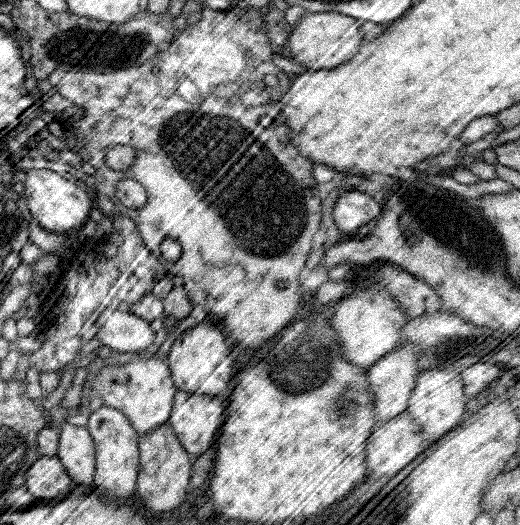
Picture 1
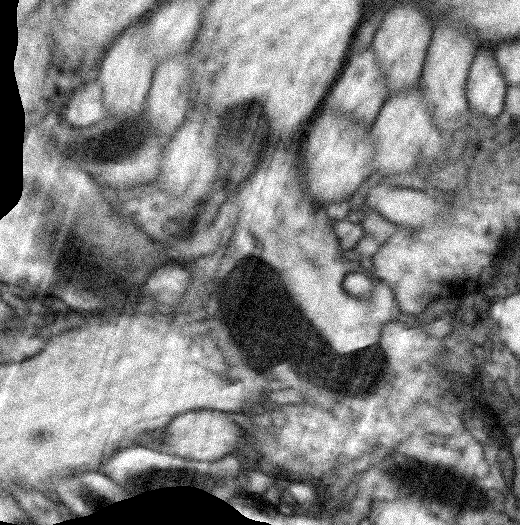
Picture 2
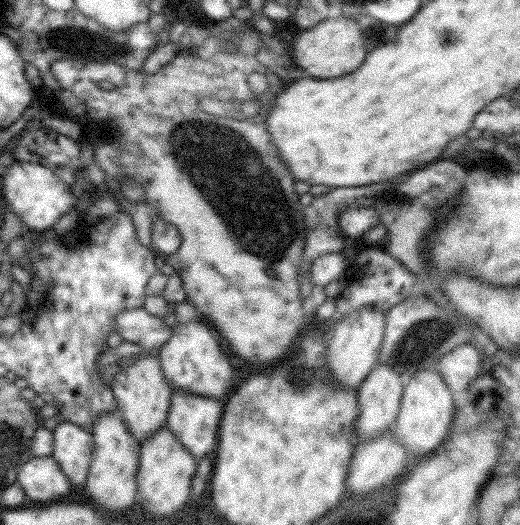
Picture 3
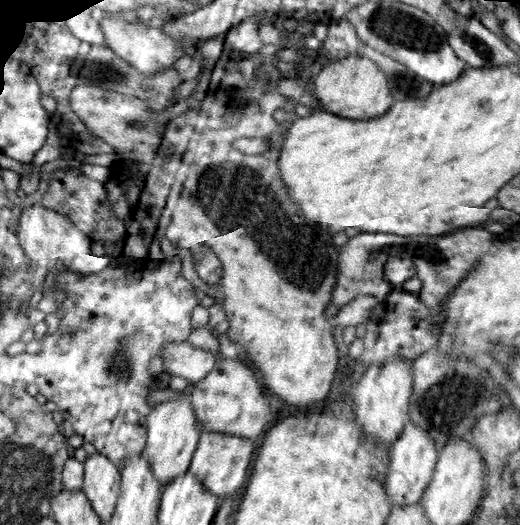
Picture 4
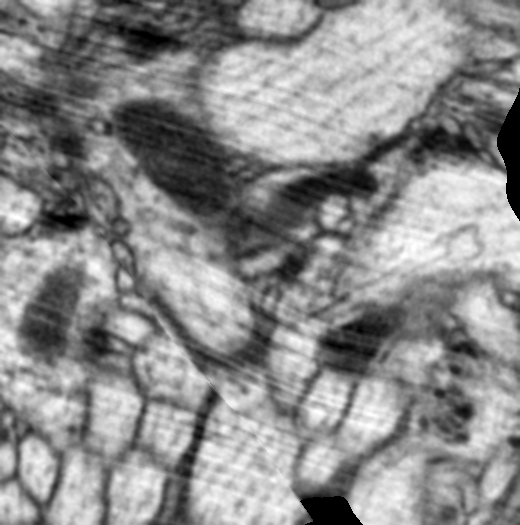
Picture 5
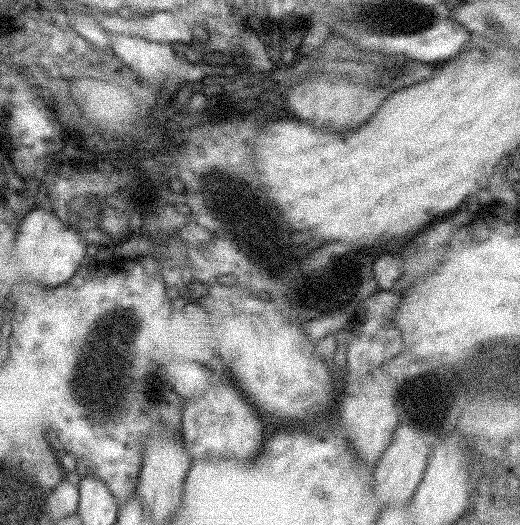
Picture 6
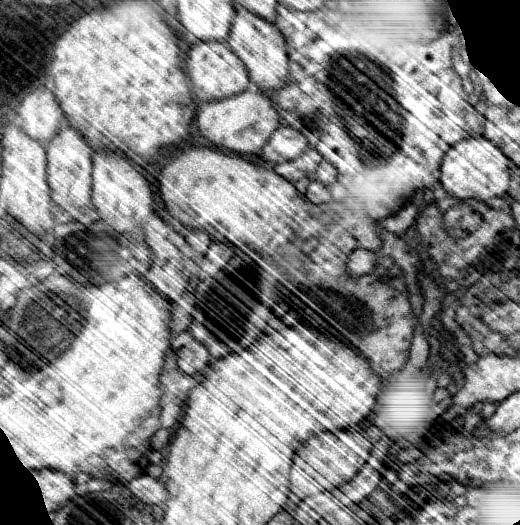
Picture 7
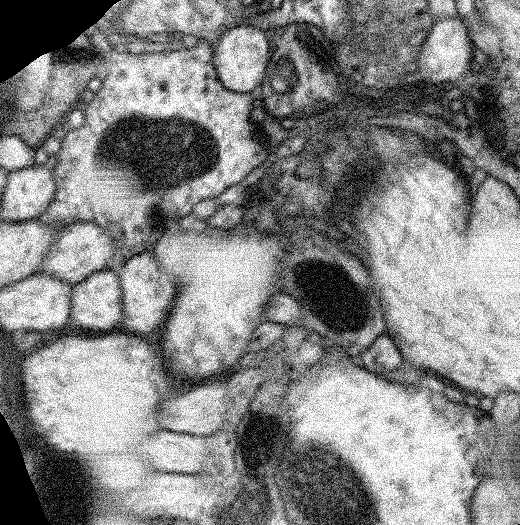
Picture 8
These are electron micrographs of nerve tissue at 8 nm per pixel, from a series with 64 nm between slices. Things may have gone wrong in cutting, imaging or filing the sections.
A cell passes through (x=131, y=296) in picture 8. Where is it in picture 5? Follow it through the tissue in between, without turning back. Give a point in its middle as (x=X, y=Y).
(x=170, y=368)

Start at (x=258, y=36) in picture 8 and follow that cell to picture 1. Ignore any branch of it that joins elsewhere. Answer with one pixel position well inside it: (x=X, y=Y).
(x=54, y=202)

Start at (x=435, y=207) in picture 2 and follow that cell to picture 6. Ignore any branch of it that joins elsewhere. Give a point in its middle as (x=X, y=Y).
(x=191, y=380)

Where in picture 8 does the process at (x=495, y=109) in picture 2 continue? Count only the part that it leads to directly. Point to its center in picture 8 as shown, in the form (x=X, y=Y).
(x=27, y=194)

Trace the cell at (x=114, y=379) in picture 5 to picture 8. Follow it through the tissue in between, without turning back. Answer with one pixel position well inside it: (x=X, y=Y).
(x=74, y=254)

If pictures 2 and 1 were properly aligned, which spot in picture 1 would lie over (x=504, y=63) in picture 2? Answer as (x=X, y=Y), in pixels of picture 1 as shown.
(x=61, y=479)

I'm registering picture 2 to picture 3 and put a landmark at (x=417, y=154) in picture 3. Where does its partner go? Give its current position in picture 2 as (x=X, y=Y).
(x=101, y=327)

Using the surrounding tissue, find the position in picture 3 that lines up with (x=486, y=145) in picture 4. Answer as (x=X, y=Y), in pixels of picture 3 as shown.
(x=455, y=74)

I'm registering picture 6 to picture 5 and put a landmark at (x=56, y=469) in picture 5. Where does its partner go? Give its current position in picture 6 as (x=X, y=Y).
(x=115, y=509)

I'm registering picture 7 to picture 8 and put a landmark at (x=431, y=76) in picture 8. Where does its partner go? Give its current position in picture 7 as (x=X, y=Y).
(x=469, y=365)

